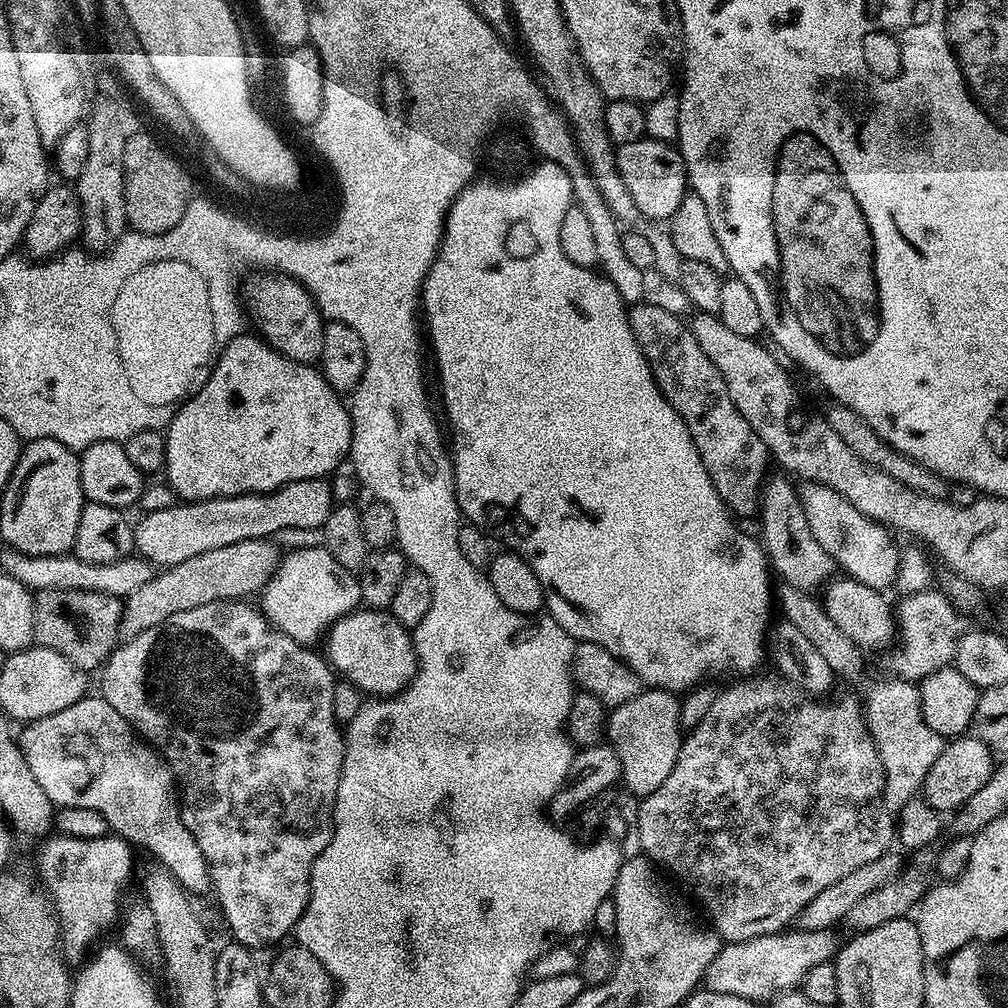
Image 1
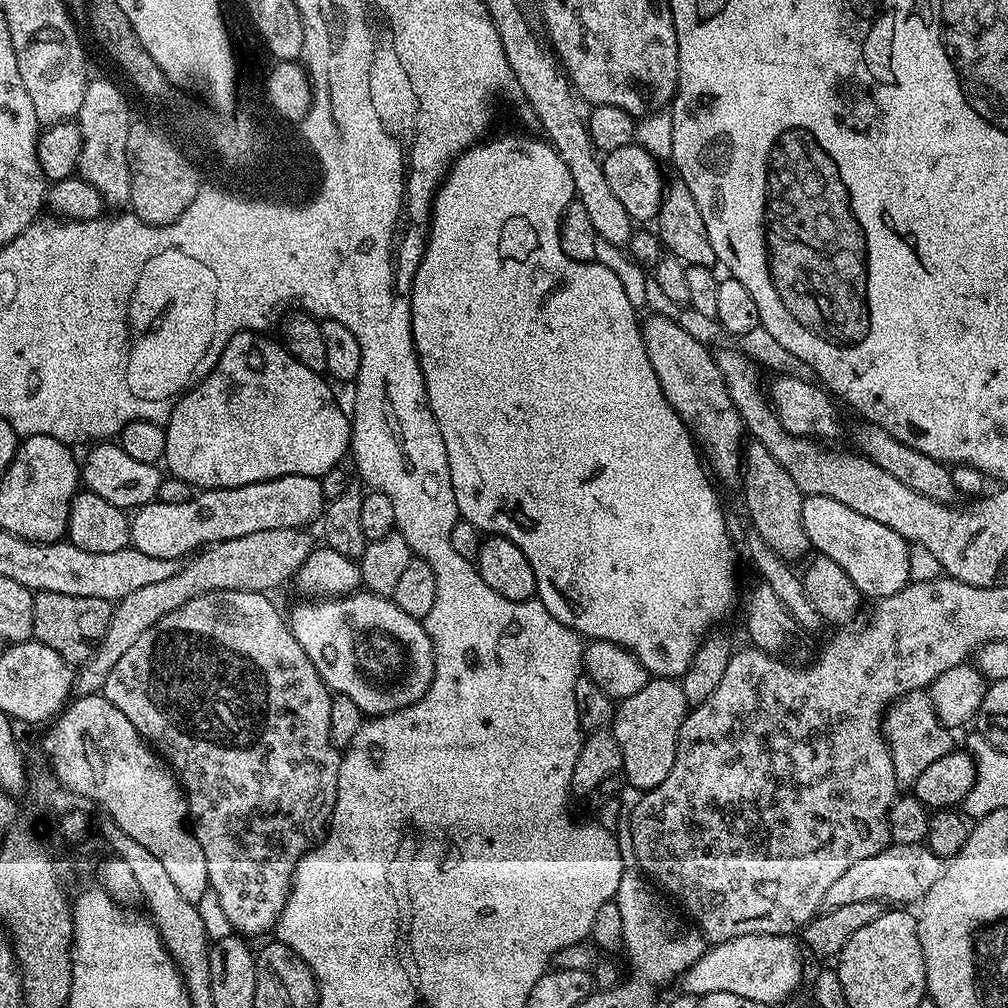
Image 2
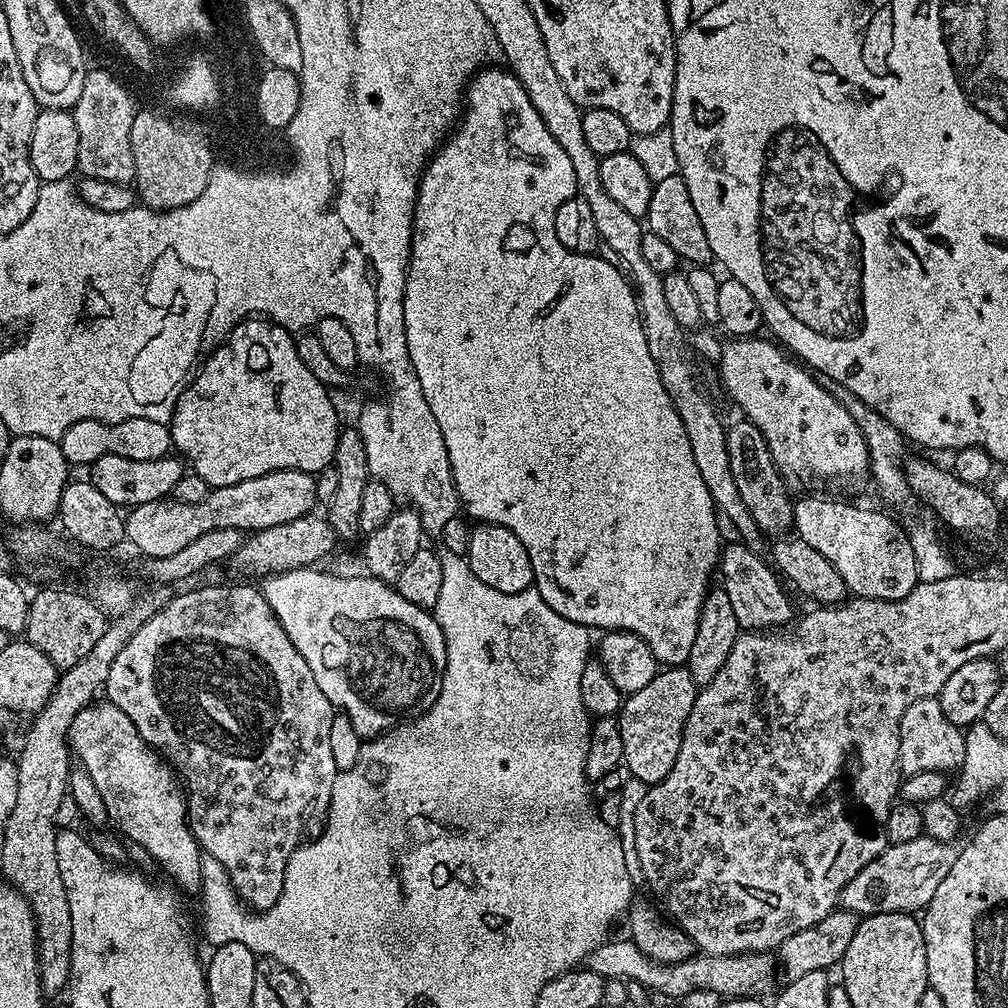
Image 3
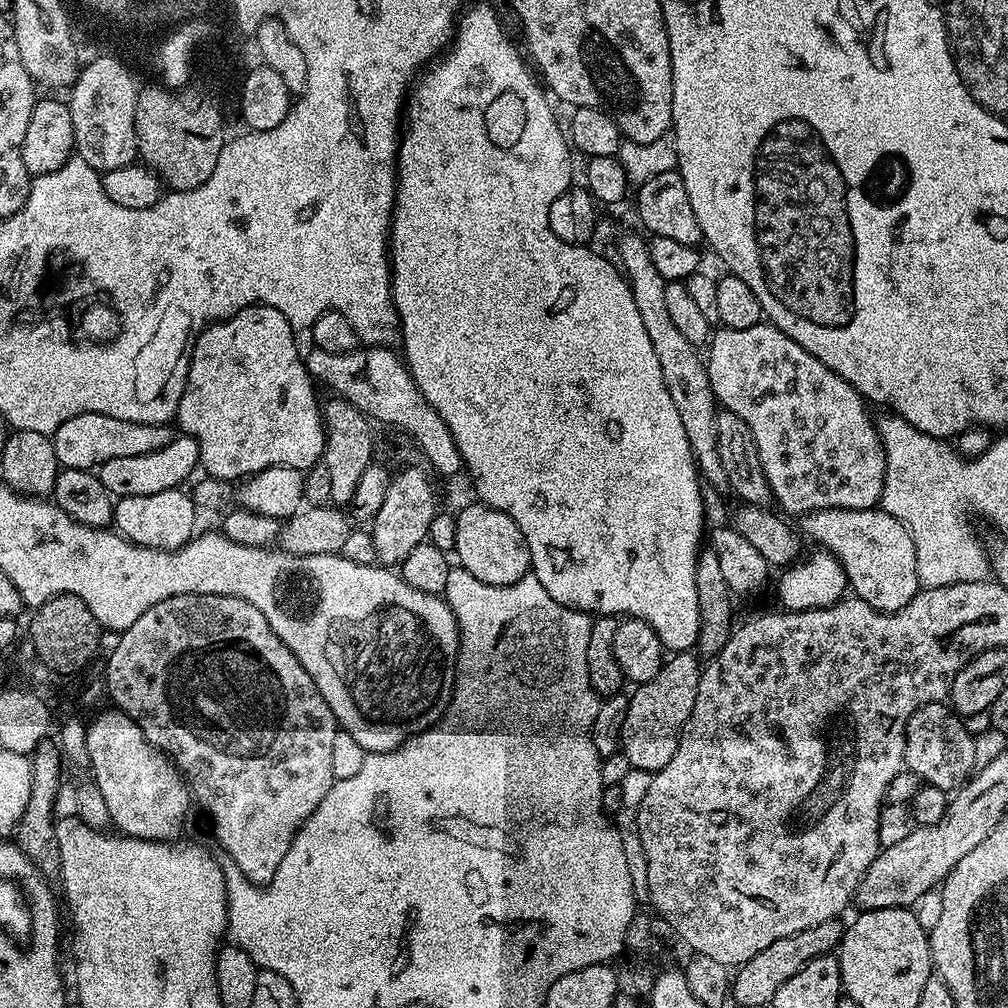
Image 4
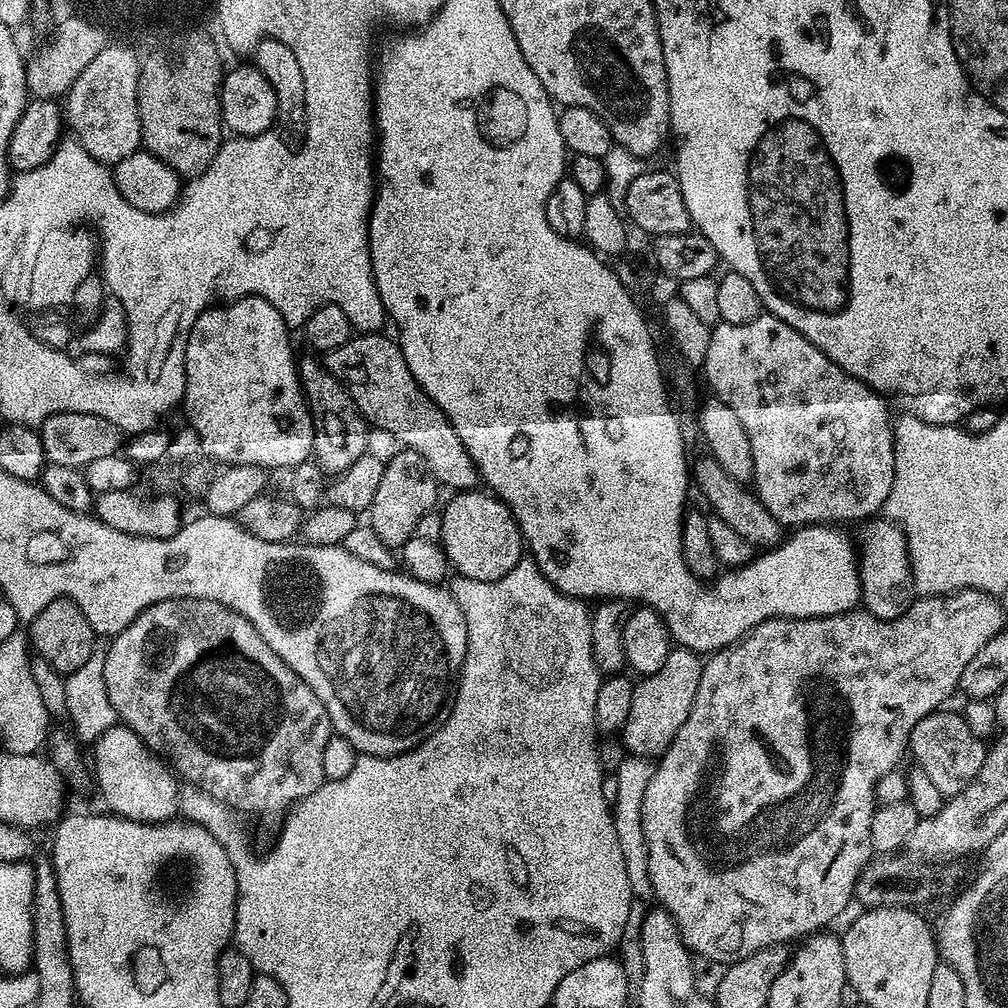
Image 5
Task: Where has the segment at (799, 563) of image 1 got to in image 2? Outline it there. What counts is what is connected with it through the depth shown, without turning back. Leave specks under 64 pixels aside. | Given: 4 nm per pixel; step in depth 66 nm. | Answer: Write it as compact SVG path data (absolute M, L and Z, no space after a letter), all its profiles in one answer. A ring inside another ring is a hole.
M752 442L742 452L742 485L744 508L748 511L750 526L762 536L763 541L787 562L803 561L809 555L808 535L802 526L804 493L798 490L794 478L766 450L766 446ZM808 552L808 553L807 553ZM805 555L805 556L804 556ZM804 556L804 557L803 557Z

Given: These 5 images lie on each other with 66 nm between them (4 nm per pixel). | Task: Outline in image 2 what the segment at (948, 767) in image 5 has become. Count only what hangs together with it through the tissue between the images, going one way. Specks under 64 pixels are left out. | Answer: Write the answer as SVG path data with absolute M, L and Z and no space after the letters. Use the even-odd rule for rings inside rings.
M927 691L907 692L895 701L884 714L884 741L894 762L897 785L915 785L918 774L922 774L926 766L953 751L952 736L950 729L938 718Z

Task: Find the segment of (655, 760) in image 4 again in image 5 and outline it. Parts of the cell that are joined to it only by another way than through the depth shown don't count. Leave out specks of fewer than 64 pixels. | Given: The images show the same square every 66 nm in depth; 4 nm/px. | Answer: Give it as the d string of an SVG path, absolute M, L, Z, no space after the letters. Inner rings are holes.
M676 646L669 651L659 670L635 681L630 718L626 718L622 729L622 743L633 757L659 758L664 755L670 742L674 742L674 734L682 730L682 722L686 722L690 714L694 694L698 694L698 682L702 682L703 669L701 653Z

